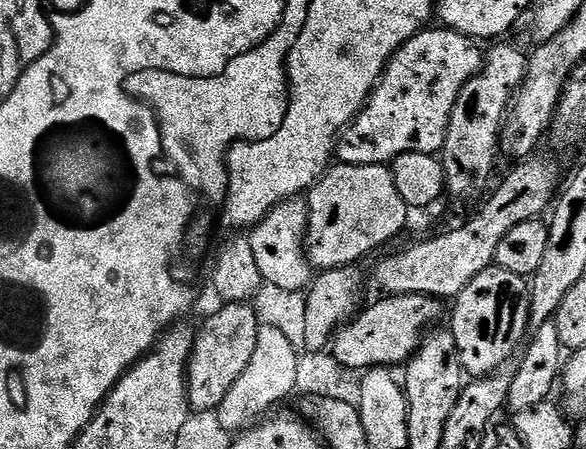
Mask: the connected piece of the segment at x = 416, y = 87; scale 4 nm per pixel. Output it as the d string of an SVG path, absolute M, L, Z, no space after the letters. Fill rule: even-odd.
M444 25L436 26L421 30L415 37L411 37L411 41L407 41L393 54L393 58L385 66L377 87L369 96L365 108L341 132L337 140L335 155L340 162L351 165L389 165L401 154L436 156L440 152L447 137L451 109L455 109L455 101L463 85L467 85L471 77L481 72L483 51L477 48L480 47L478 40L470 39L469 36L458 31L451 31Z

